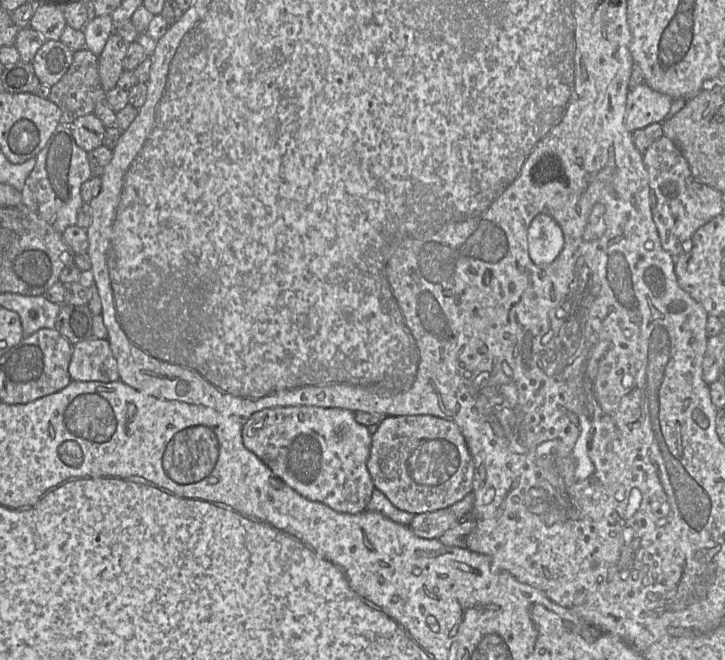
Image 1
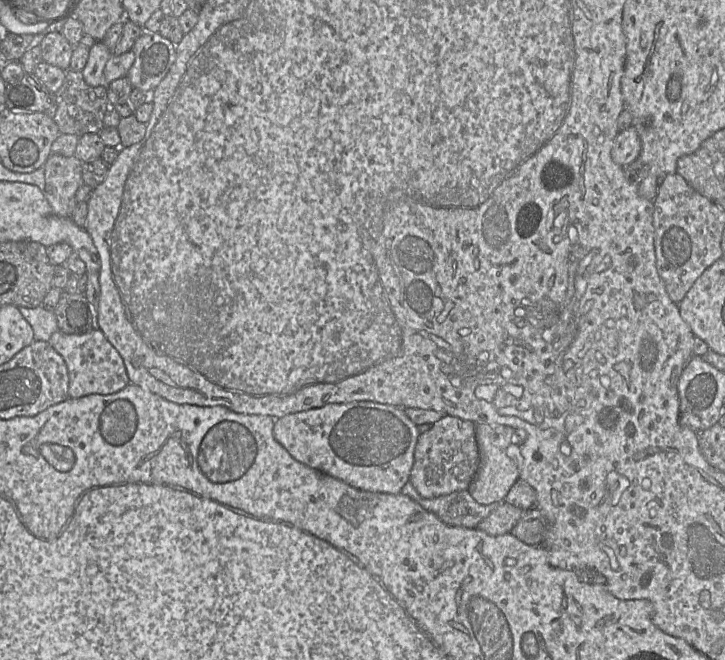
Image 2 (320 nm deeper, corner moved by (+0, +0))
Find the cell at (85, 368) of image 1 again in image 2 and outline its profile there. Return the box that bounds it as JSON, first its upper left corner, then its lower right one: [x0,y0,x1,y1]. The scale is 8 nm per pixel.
[49,328,129,398]

